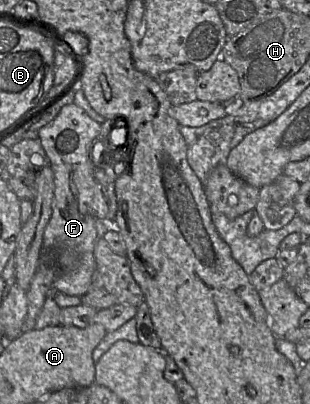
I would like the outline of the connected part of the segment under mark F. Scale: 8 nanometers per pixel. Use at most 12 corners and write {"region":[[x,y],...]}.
{"region":[[74,103],[39,131],[54,173],[43,250],[53,287],[81,297],[96,270],[90,149],[101,124]]}

